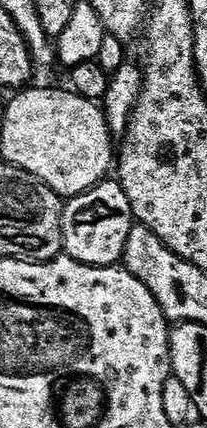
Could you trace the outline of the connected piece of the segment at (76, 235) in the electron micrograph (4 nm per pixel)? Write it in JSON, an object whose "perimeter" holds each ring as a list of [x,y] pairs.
{"perimeter":[[[105,179],[93,189],[87,189],[85,193],[79,193],[77,197],[67,198],[64,206],[64,253],[72,257],[78,263],[87,265],[116,265],[123,258],[126,251],[126,239],[130,239],[130,231],[134,224],[130,199],[126,199],[126,191],[119,180]]]}

